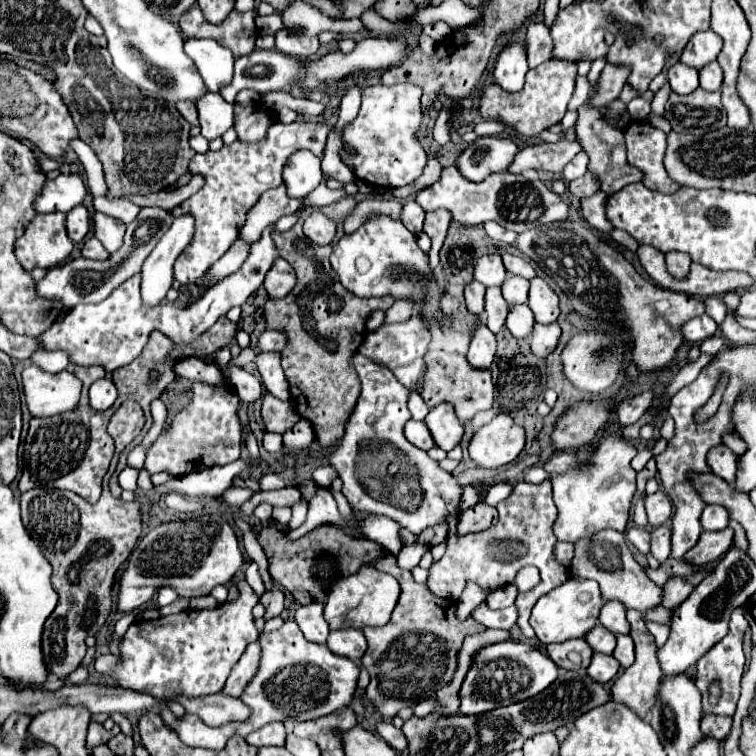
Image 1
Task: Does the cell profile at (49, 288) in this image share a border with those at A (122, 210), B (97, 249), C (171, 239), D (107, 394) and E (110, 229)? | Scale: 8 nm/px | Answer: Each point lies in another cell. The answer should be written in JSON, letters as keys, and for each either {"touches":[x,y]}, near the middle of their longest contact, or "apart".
{"A":{"touches":[134,217]},"B":{"touches":[95,259]},"C":{"touches":[155,246]},"D":"apart","E":{"touches":[123,240]}}

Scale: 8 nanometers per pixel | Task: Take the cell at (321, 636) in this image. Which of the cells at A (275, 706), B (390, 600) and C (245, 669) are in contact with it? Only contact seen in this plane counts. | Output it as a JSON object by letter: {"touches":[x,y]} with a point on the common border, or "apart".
{"A":{"touches":[304,635]},"B":{"touches":[324,617]},"C":"apart"}

